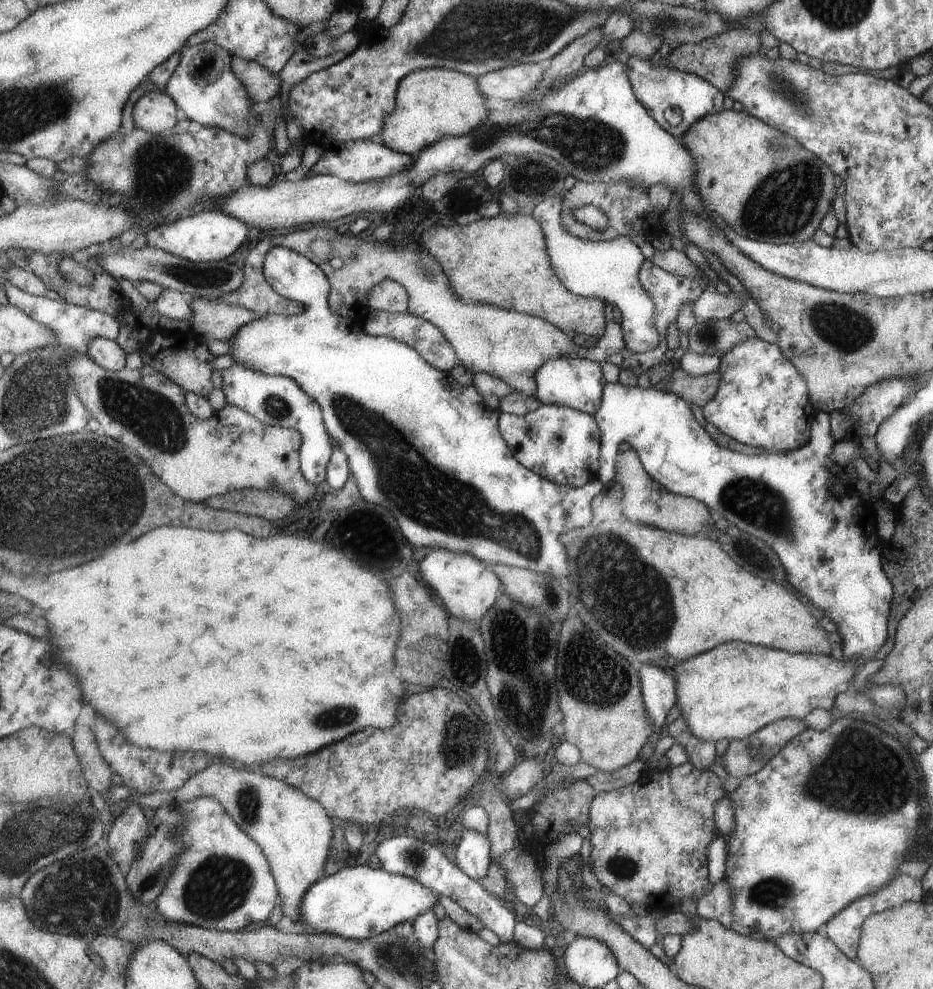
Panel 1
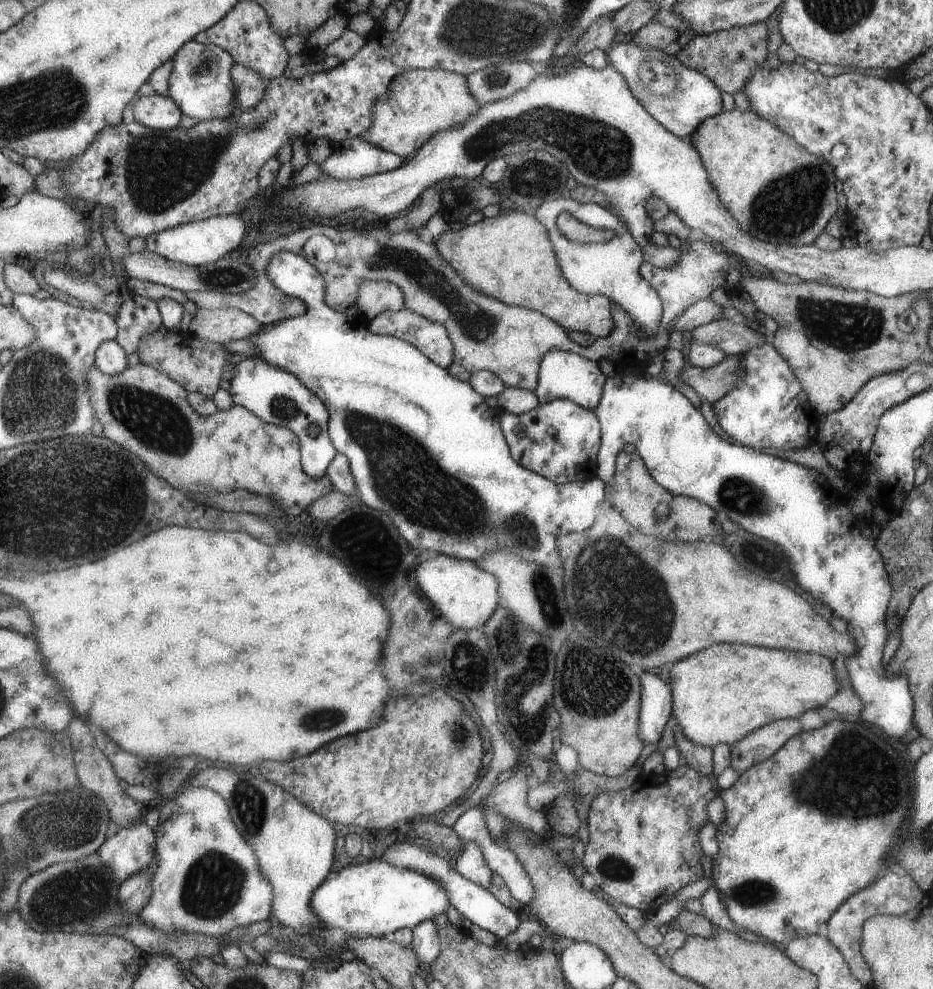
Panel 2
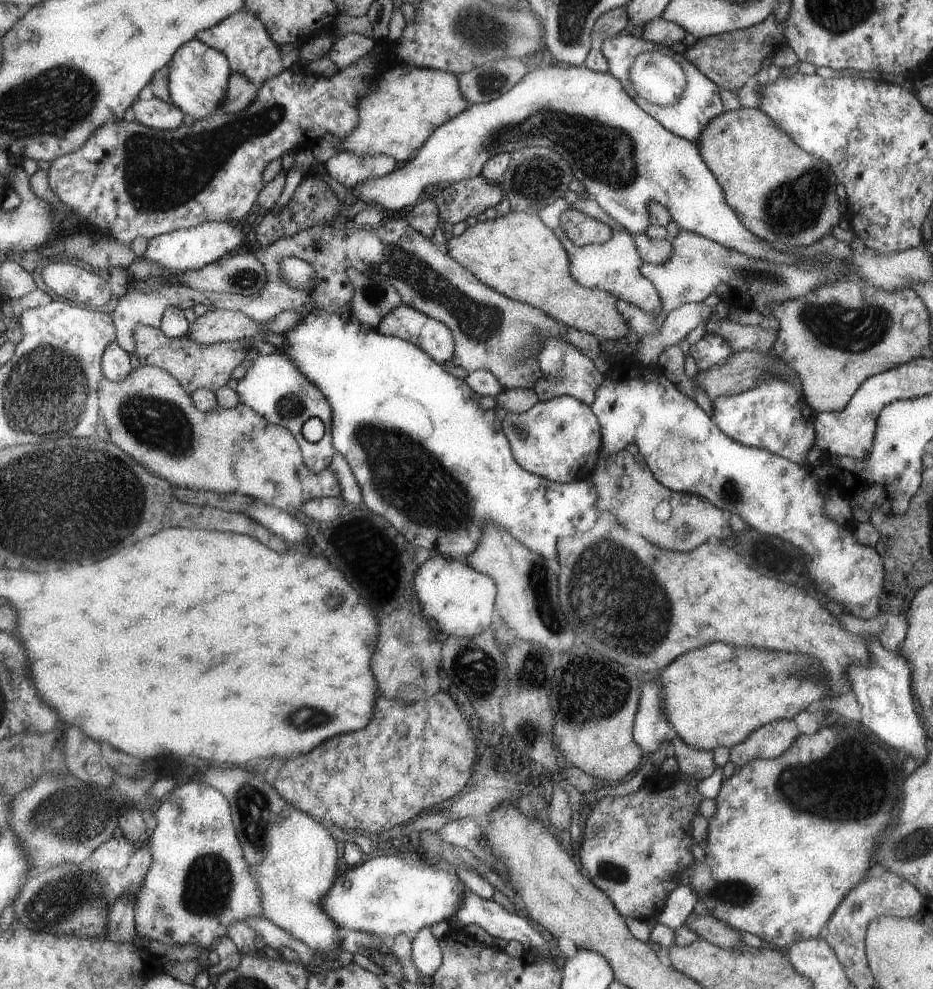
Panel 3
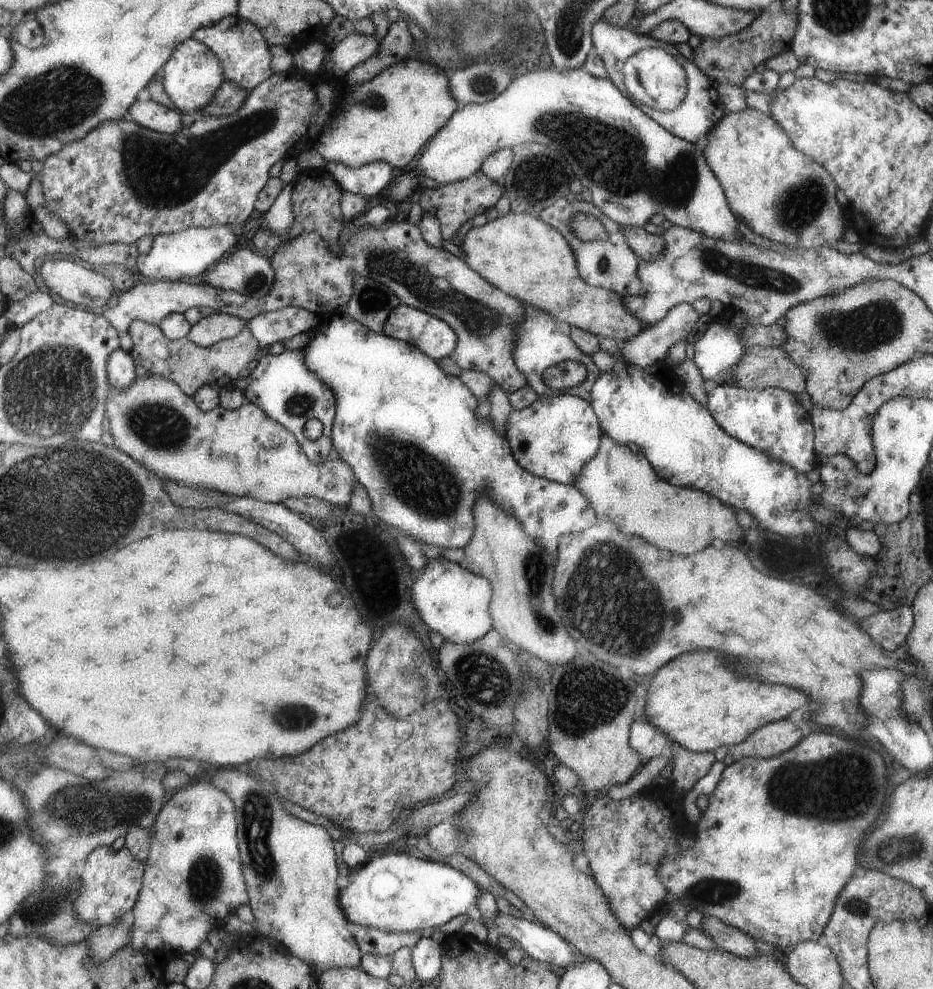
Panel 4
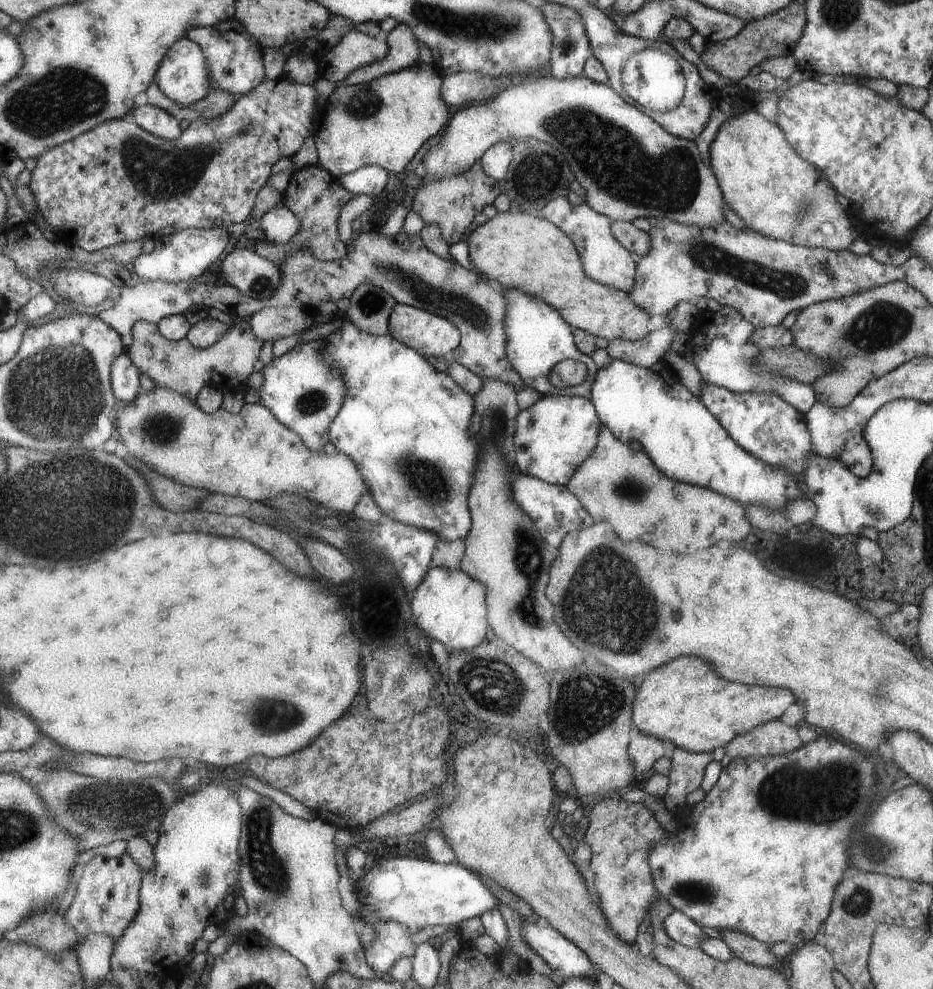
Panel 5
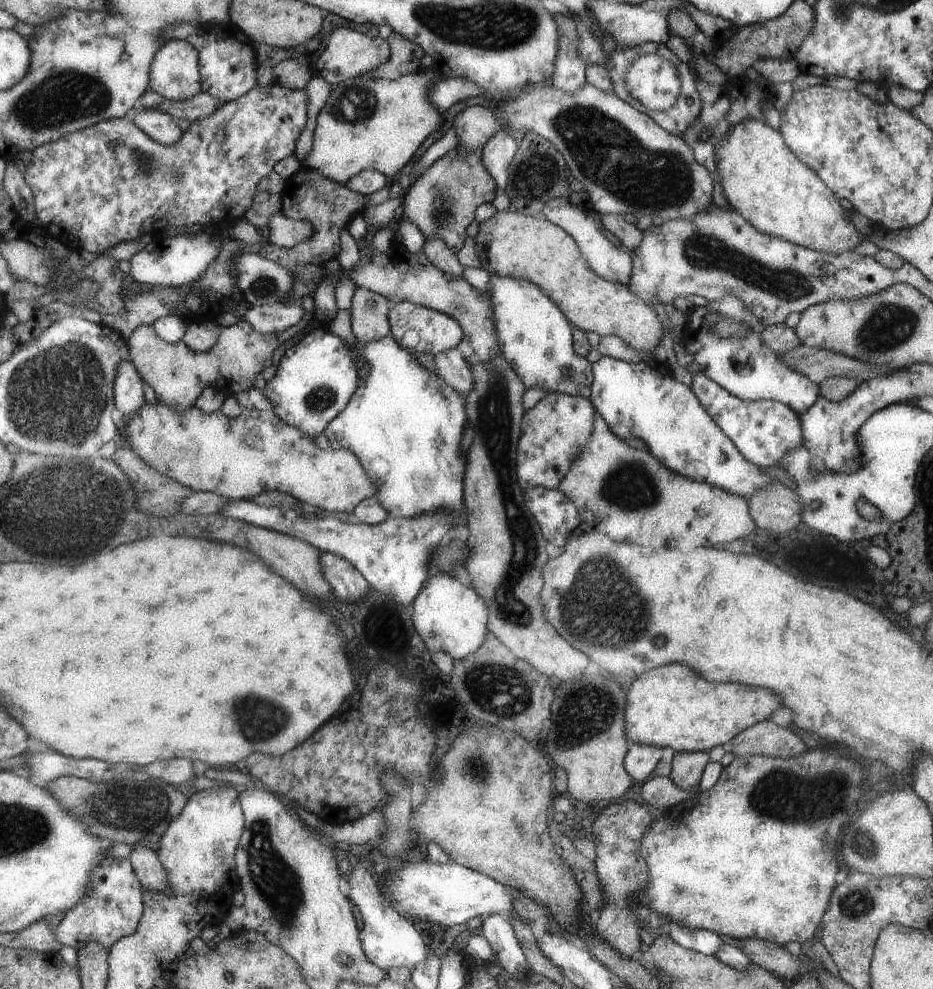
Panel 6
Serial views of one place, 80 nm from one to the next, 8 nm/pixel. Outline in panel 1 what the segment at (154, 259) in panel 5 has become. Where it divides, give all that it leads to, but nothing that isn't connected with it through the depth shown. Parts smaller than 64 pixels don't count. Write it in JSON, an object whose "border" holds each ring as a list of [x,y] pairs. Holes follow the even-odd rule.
{"border":[[[220,211],[201,212],[197,216],[181,218],[173,224],[166,224],[159,228],[147,231],[148,245],[157,250],[163,250],[167,254],[173,254],[177,258],[189,260],[195,263],[207,263],[210,261],[221,261],[233,254],[241,242],[247,236],[247,226],[239,219],[228,216]]]}

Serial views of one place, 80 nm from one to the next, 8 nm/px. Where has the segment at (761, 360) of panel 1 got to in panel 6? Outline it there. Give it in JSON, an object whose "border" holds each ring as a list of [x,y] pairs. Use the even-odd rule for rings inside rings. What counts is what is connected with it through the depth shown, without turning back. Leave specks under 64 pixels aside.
{"border":[[[701,372],[692,374],[689,388],[693,390],[698,401],[717,422],[718,427],[732,440],[746,461],[762,468],[777,465],[784,455],[796,447],[803,446],[799,416],[785,403],[771,399],[748,401],[737,398]]]}

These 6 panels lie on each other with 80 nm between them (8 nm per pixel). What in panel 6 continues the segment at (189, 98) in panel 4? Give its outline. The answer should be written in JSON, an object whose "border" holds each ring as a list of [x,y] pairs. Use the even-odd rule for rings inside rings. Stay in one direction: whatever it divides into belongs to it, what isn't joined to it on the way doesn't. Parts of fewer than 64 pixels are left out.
{"border":[[[171,39],[152,64],[151,89],[176,101],[188,101],[204,90],[200,50],[185,39]]]}

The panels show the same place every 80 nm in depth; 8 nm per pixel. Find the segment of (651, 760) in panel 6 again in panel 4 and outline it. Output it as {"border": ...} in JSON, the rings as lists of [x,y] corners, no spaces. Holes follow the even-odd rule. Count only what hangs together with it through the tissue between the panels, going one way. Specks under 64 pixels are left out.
{"border":[[[641,712],[637,714],[637,718],[631,726],[631,736],[628,738],[628,742],[633,750],[637,750],[641,758],[647,760],[663,752],[668,737],[664,736],[662,730],[653,726]]]}

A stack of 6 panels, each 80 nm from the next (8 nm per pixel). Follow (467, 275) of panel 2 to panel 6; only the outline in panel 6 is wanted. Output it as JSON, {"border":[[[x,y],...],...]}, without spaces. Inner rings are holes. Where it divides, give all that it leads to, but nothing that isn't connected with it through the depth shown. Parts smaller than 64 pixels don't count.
{"border":[[[497,211],[492,217],[478,223],[477,234],[473,240],[476,244],[475,250],[483,264],[481,268],[489,273],[533,283],[556,303],[561,314],[564,314],[565,318],[568,318],[568,321],[579,330],[594,332],[600,337],[618,336],[627,346],[633,347],[636,351],[651,353],[659,349],[659,342],[667,331],[663,331],[661,321],[652,306],[634,295],[627,286],[617,285],[593,274],[592,270],[589,270],[584,255],[580,253],[575,239],[556,223],[517,211]]]}

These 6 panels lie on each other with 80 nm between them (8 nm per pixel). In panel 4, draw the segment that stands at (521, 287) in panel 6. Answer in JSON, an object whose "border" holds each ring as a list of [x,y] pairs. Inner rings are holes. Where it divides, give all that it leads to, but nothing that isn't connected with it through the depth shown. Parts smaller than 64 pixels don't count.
{"border":[[[524,304],[524,318],[514,329],[514,333],[516,334],[516,346],[514,347],[513,358],[517,370],[520,370],[521,374],[526,376],[527,385],[531,387],[539,397],[568,394],[589,401],[591,398],[592,386],[601,372],[597,370],[595,364],[591,361],[591,357],[582,352],[576,343],[569,338],[569,335],[563,334],[563,332],[555,326],[555,322],[553,322],[552,319],[553,316],[549,313]],[[565,360],[583,364],[586,370],[585,378],[583,378],[582,382],[579,382],[579,384],[573,387],[567,386],[567,388],[565,388],[559,385],[558,387],[552,386],[548,388],[543,383],[543,380],[541,380],[541,372],[558,362],[565,362]]]}

